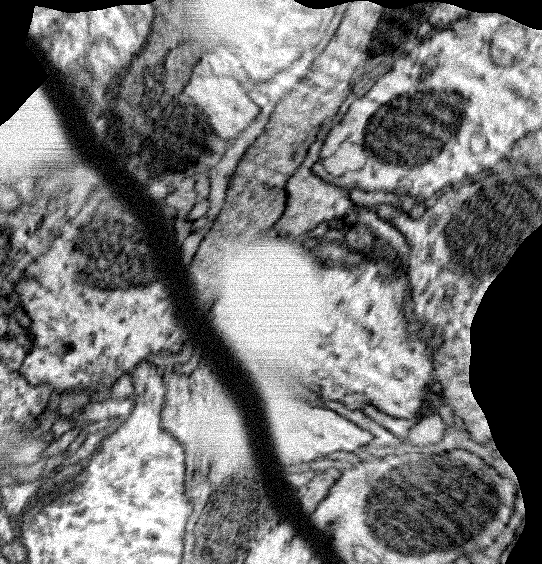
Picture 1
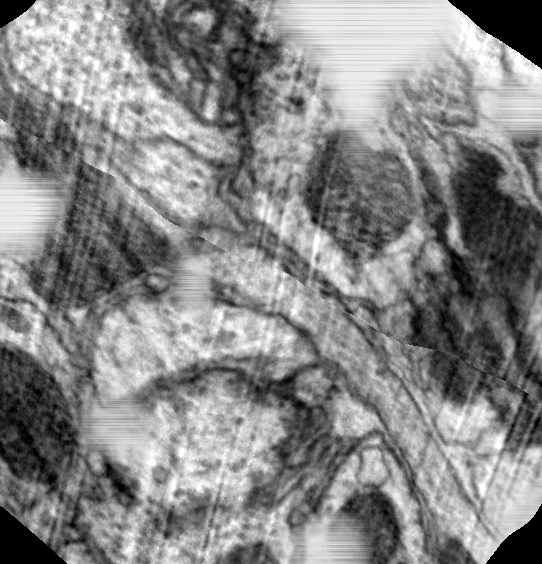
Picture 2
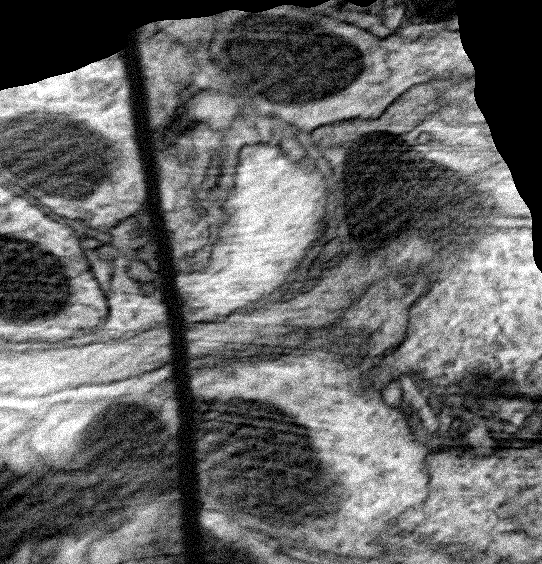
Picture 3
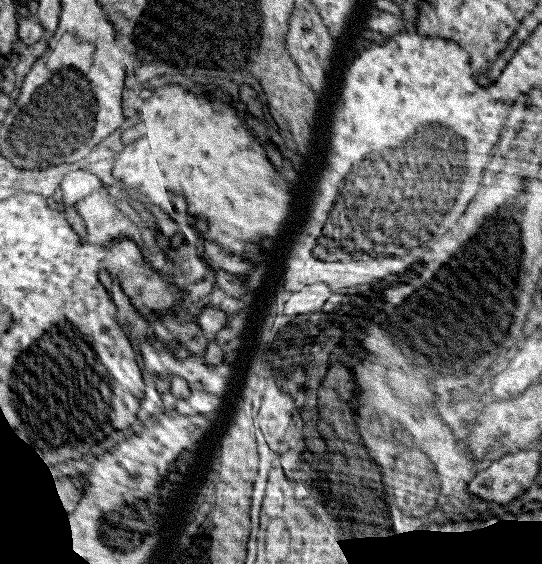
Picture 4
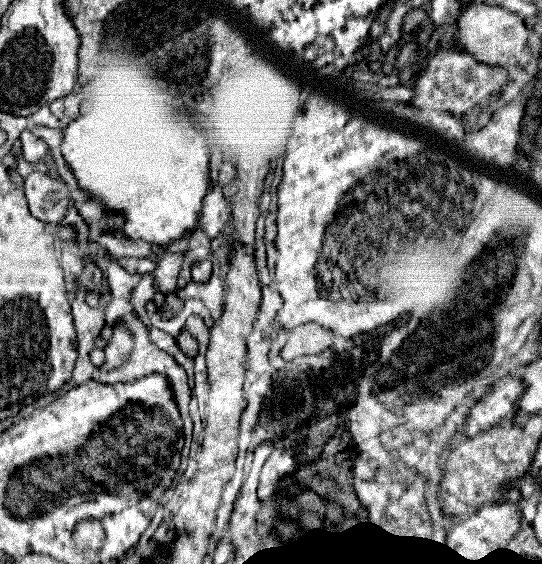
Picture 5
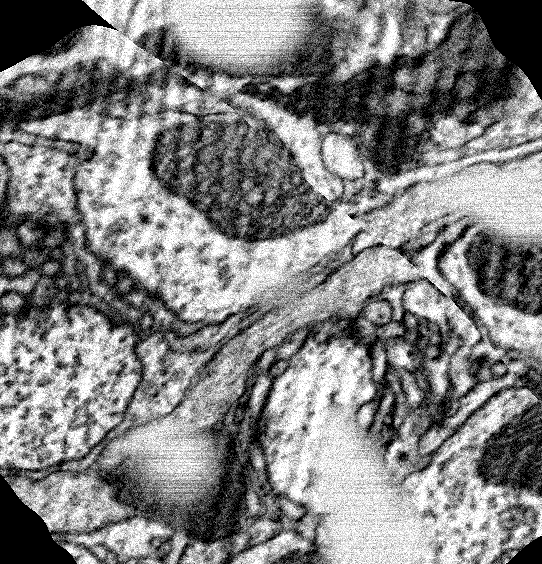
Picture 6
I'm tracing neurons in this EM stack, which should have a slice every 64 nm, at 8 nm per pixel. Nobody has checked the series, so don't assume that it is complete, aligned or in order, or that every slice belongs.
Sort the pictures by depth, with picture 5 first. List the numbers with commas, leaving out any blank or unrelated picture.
5, 6, 4, 3, 1, 2

